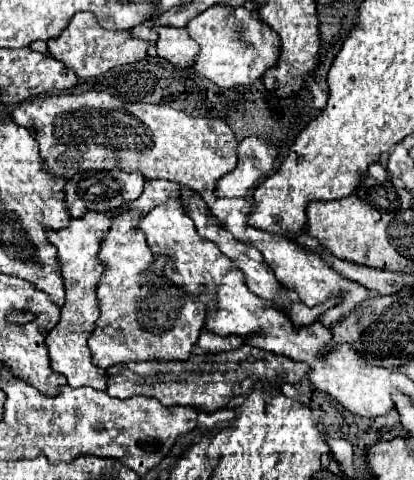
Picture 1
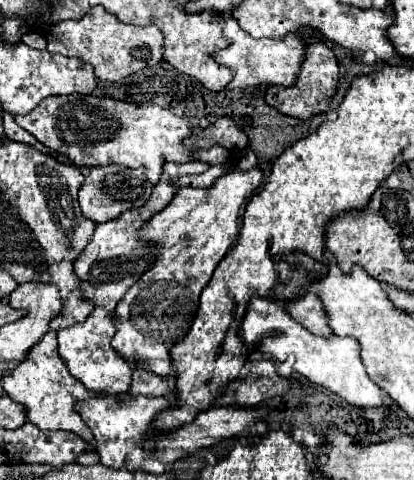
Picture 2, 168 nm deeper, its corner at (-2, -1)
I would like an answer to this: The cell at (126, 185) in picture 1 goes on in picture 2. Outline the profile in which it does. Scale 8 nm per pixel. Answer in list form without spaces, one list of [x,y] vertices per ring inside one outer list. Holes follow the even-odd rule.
[[[121,165],[93,167],[87,173],[85,183],[79,189],[79,205],[87,219],[91,219],[95,223],[103,223],[103,221],[119,217],[127,209],[141,207],[149,199],[151,189],[153,189],[153,185],[147,181],[143,167],[139,167],[139,169],[127,169]]]

